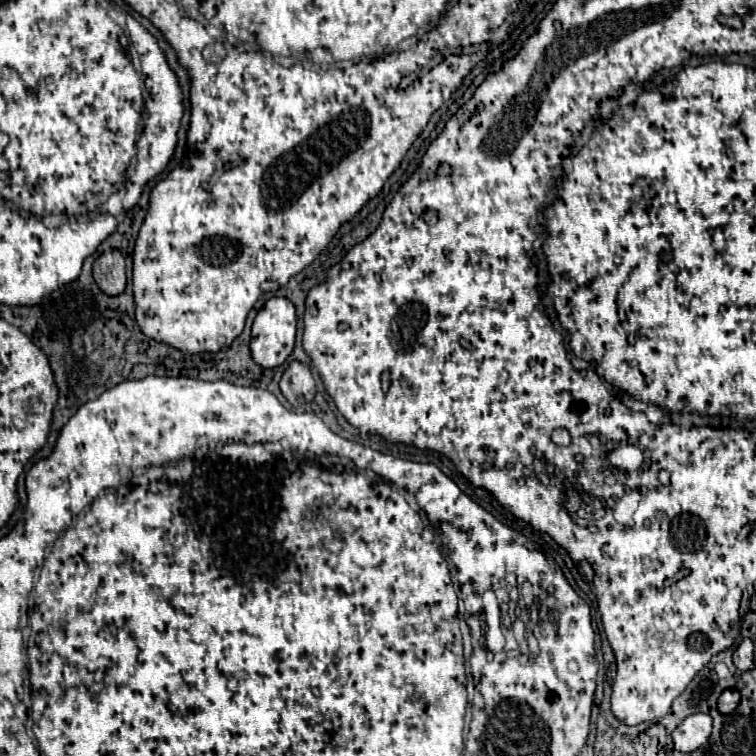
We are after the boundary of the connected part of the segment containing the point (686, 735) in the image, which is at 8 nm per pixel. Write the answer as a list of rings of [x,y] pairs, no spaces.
[[[691,714],[673,730],[675,750],[687,754],[697,750],[709,740],[711,734],[711,716],[709,714]]]

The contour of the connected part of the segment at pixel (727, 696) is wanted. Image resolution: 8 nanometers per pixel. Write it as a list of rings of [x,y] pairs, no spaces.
[[[725,690],[719,696],[719,712],[721,714],[731,714],[739,704],[739,692],[737,690]]]

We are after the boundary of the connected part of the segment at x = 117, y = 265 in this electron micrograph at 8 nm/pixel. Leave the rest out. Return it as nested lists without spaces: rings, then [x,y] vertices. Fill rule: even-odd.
[[[107,250],[93,262],[93,278],[97,286],[109,294],[117,296],[125,290],[125,258],[121,250]]]

